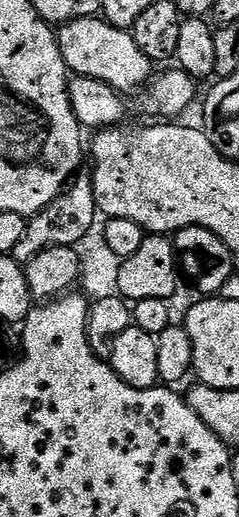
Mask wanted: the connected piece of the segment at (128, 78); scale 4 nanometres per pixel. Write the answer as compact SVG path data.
M100 16L68 21L66 25L56 30L56 35L57 46L70 74L78 77L94 77L107 83L112 89L126 91L125 89L140 90L154 72L152 71L155 69L154 62L149 61L147 55L139 51L139 47L135 47L132 32L117 29Z

